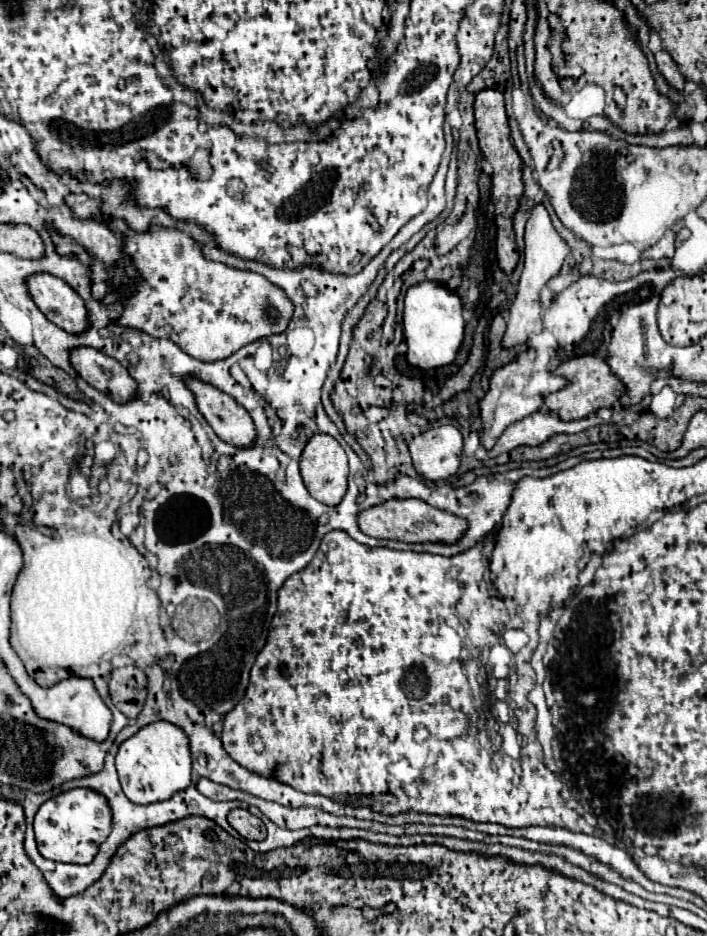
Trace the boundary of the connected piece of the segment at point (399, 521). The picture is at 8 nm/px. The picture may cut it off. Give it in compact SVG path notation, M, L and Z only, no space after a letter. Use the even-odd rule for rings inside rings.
M386 500L378 506L366 508L358 514L358 526L364 534L372 538L392 538L402 542L446 542L452 544L460 538L460 534L466 530L466 522L462 518L456 518L454 514L448 514L444 510L436 510L434 506L428 506L424 500Z

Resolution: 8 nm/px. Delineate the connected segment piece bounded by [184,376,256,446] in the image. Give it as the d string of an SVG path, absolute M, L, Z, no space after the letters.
M188 376L184 384L194 394L200 414L218 438L232 446L250 446L254 442L256 430L252 418L232 396L194 376Z

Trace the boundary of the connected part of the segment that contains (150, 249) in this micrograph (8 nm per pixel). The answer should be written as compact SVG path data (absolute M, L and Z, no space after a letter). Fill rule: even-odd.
M104 218L104 224L112 228L116 234L122 234L122 252L130 258L132 268L138 272L138 280L124 284L120 290L120 304L122 314L116 318L116 324L124 328L134 328L146 332L154 338L168 338L172 340L182 352L202 360L202 362L216 362L232 356L246 344L252 344L260 338L268 338L274 334L282 334L294 312L292 300L280 290L276 284L268 282L262 274L250 270L238 270L226 266L222 262L208 260L202 252L202 246L186 232L178 228L164 228L152 224L150 228L136 232L128 226L122 218ZM176 244L182 246L182 252L176 254Z

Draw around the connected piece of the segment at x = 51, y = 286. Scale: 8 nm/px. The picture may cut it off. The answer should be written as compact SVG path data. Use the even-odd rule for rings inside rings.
M32 274L26 280L30 298L42 314L68 332L80 332L88 326L88 314L82 298L60 278L52 274Z

